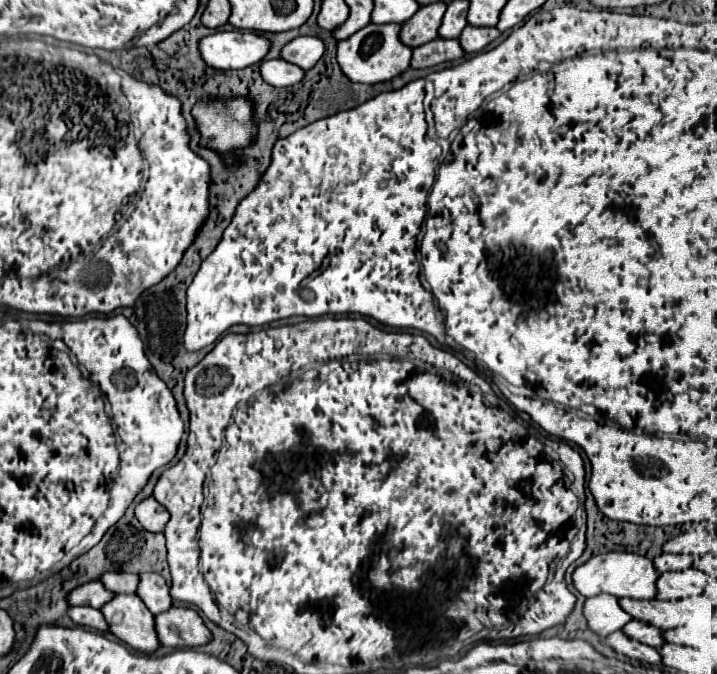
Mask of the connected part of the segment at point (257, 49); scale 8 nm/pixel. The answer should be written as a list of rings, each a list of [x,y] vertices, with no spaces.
[[[216,31],[200,41],[204,61],[214,69],[244,69],[260,63],[272,43],[252,31]]]

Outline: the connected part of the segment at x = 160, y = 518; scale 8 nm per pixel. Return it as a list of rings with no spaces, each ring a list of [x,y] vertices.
[[[144,499],[136,505],[136,517],[146,527],[146,531],[162,533],[166,529],[166,523],[170,521],[170,513],[166,507],[162,507],[156,499]]]

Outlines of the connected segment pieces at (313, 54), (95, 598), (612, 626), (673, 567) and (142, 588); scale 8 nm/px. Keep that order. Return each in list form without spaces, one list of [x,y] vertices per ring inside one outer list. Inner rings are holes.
[[[304,35],[304,37],[296,37],[294,41],[290,41],[282,49],[280,57],[302,67],[304,71],[308,71],[310,67],[314,67],[318,63],[318,59],[324,55],[324,51],[326,51],[326,47],[324,47],[322,39]]]
[[[92,581],[92,583],[76,587],[68,595],[68,601],[70,601],[70,605],[90,605],[94,609],[102,609],[110,599],[114,599],[114,595],[116,593],[102,587],[100,581]]]
[[[596,595],[586,599],[584,617],[588,621],[588,627],[602,637],[620,631],[630,621],[630,615],[612,595]]]
[[[662,553],[658,557],[654,557],[654,565],[660,573],[664,571],[682,571],[682,569],[690,569],[696,557],[692,555],[678,555],[678,553]]]
[[[142,573],[140,575],[138,597],[146,603],[146,607],[154,615],[160,615],[162,611],[168,611],[172,607],[170,589],[168,589],[164,577],[158,573]]]

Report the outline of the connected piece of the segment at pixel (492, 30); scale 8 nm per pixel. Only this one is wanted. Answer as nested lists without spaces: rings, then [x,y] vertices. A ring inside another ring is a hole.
[[[466,25],[462,35],[460,35],[460,45],[466,53],[476,53],[482,51],[488,43],[492,43],[500,31],[496,27],[470,27]]]

